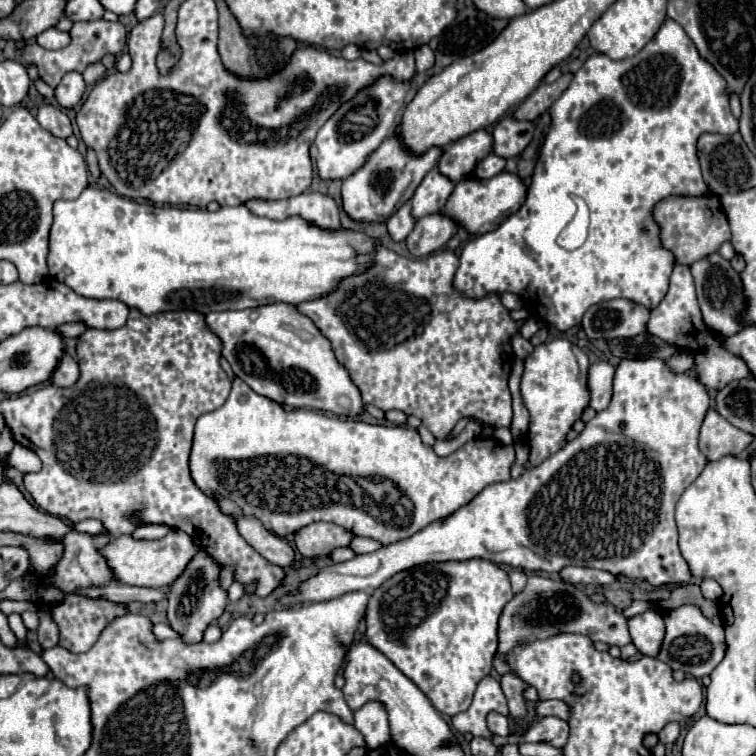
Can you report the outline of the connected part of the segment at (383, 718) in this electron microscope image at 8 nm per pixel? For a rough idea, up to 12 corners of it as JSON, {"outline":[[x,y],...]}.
{"outline":[[380,701],[354,711],[354,727],[368,749],[390,741],[388,713]]}

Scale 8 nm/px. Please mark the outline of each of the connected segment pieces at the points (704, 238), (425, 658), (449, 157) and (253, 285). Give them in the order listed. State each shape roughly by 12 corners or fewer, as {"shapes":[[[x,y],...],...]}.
{"shapes":[[[716,193],[664,197],[652,215],[674,263],[730,241]],[[486,559],[372,591],[366,637],[448,717],[492,671],[514,597]],[[478,129],[448,143],[438,171],[454,183],[492,151],[492,135]],[[54,203],[50,275],[154,315],[332,293],[364,231]]]}

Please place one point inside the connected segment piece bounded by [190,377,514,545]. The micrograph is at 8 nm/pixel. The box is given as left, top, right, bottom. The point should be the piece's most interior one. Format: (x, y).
(291, 467)

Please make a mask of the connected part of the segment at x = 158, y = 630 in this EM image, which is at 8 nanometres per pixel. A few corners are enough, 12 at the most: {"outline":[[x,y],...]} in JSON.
{"outline":[[168,623],[154,625],[154,633],[160,641],[176,639],[176,633]]}

